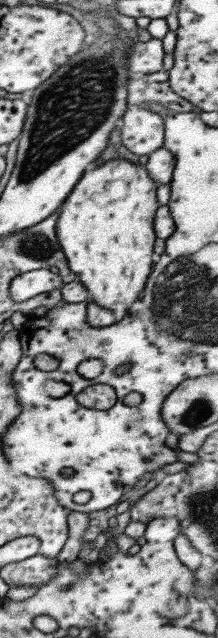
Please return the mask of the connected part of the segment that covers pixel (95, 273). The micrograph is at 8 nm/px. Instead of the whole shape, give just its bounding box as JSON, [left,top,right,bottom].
[55,159,158,322]

